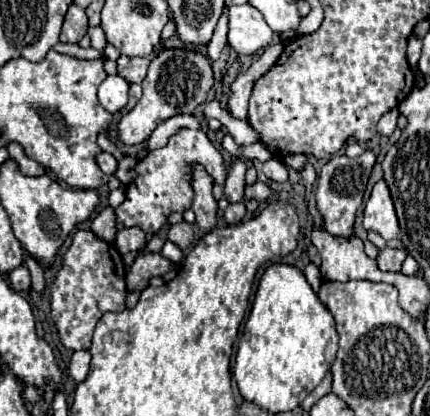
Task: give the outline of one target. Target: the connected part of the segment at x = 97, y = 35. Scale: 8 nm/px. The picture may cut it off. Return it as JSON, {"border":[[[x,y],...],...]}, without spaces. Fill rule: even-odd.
{"border":[[[89,27],[89,37],[91,37],[91,47],[103,51],[107,41],[105,41],[105,33],[101,27]]]}

